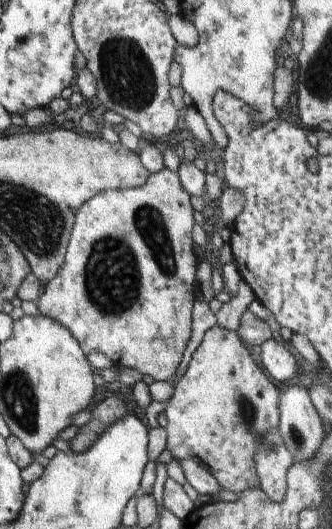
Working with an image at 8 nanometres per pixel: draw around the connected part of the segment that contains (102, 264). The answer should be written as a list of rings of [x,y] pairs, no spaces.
[[[167,167],[157,173],[150,174],[147,178],[147,183],[143,187],[120,189],[119,191],[117,189],[115,191],[101,191],[99,195],[94,195],[77,210],[63,265],[59,269],[59,273],[44,285],[43,294],[35,300],[38,313],[43,317],[55,319],[55,323],[59,323],[67,331],[71,331],[71,335],[75,336],[75,341],[79,343],[79,347],[81,347],[86,356],[91,351],[101,352],[107,355],[119,369],[124,367],[135,369],[143,376],[149,375],[149,377],[153,377],[155,381],[171,379],[183,359],[185,347],[187,347],[191,337],[192,309],[195,305],[197,294],[195,273],[198,260],[193,251],[192,231],[193,225],[195,225],[193,211],[190,195],[183,189],[178,172],[171,171]]]

